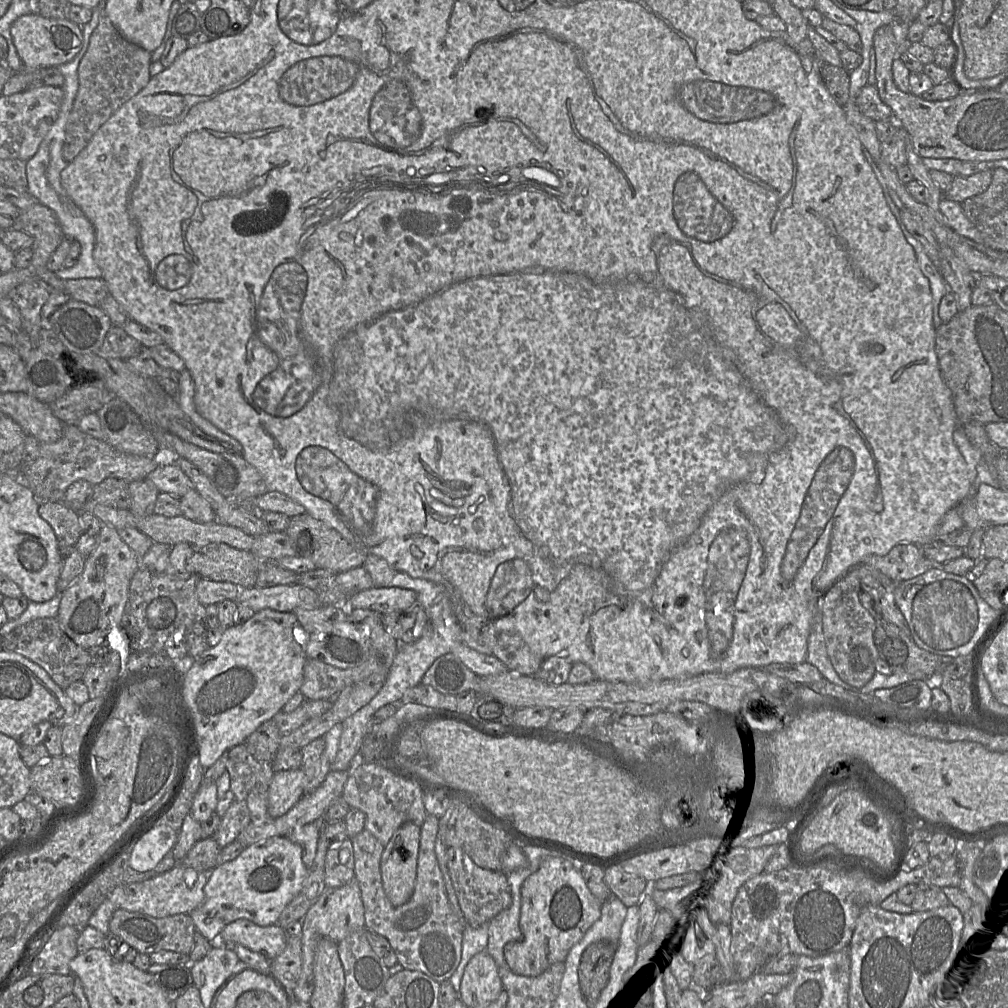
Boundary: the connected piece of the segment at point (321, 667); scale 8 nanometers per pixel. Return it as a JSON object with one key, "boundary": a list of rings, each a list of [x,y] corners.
{"boundary":[[[307,659],[300,693],[306,700],[334,699],[345,687],[344,670],[319,660]]]}

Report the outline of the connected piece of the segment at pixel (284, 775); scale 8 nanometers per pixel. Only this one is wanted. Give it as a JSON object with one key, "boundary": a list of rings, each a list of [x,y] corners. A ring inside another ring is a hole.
{"boundary":[[[301,768],[276,772],[268,789],[268,814],[271,818],[285,815],[304,796],[305,774]]]}

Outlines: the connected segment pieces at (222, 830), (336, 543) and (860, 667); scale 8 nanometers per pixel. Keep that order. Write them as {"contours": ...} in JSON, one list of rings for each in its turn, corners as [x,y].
{"contours":[[[[235,799],[222,816],[221,823],[212,837],[220,848],[224,848],[234,842],[250,823],[251,816],[246,802]]],[[[307,513],[291,518],[285,534],[295,548],[297,556],[310,559],[317,569],[335,574],[362,567],[368,556],[366,552],[355,547],[335,529]]],[[[856,564],[850,572],[838,579],[824,594],[821,603],[822,630],[831,664],[842,681],[861,688],[876,673],[875,663],[879,658],[874,643],[875,619],[863,606],[860,594],[861,579],[872,576],[887,592],[894,592],[896,583],[888,576],[867,564]]]]}

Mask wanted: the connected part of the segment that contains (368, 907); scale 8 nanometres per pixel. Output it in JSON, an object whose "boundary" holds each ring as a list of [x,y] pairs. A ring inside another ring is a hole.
{"boundary":[[[428,815],[421,826],[421,837],[420,837],[420,847],[419,847],[419,853],[418,853],[418,863],[417,863],[417,878],[416,878],[416,884],[414,888],[414,892],[410,900],[405,903],[402,906],[394,907],[389,899],[386,897],[383,885],[382,885],[382,876],[381,876],[381,858],[383,851],[385,847],[380,844],[380,842],[366,829],[364,829],[362,832],[351,838],[353,850],[354,850],[354,860],[355,860],[355,867],[354,867],[354,873],[355,873],[355,879],[358,882],[358,885],[360,887],[361,891],[361,898],[364,906],[364,916],[365,916],[365,928],[367,930],[372,930],[375,933],[385,937],[392,949],[394,950],[398,963],[403,966],[404,969],[412,970],[412,971],[419,971],[427,976],[431,977],[438,983],[443,983],[445,981],[448,981],[452,974],[455,972],[457,966],[459,965],[460,959],[461,959],[461,947],[462,947],[462,939],[463,939],[463,925],[465,926],[465,920],[464,922],[461,922],[458,916],[454,913],[452,910],[452,907],[448,901],[448,897],[445,891],[444,886],[444,880],[437,862],[437,858],[435,855],[435,841],[438,834],[438,824],[439,824],[439,818],[435,817],[434,815]]]}

